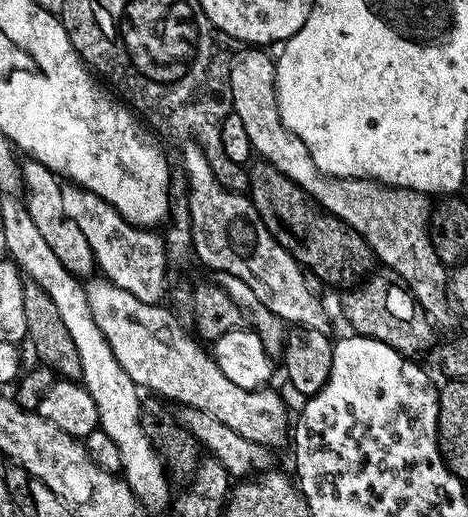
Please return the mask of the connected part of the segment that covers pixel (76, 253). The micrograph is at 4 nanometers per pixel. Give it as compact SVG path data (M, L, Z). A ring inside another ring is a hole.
M31 159L23 162L22 193L26 198L30 219L34 219L34 227L38 227L38 231L42 231L42 239L46 239L46 243L50 243L50 251L54 251L54 255L58 255L58 259L62 259L62 263L69 272L75 274L77 278L84 279L89 276L87 273L93 272L94 269L90 243L86 243L86 235L82 235L78 223L71 221L64 213L60 187L61 182L56 174L51 173L42 163Z

